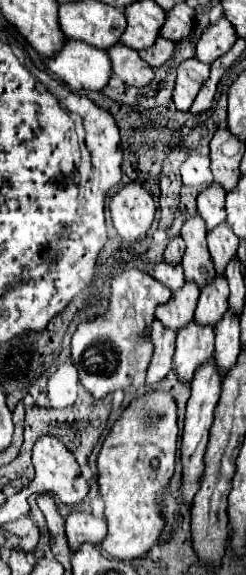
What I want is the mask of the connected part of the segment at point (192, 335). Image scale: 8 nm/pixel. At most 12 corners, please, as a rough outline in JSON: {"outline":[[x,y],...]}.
{"outline":[[191,322],[177,334],[173,368],[189,384],[213,358],[215,332]]}

